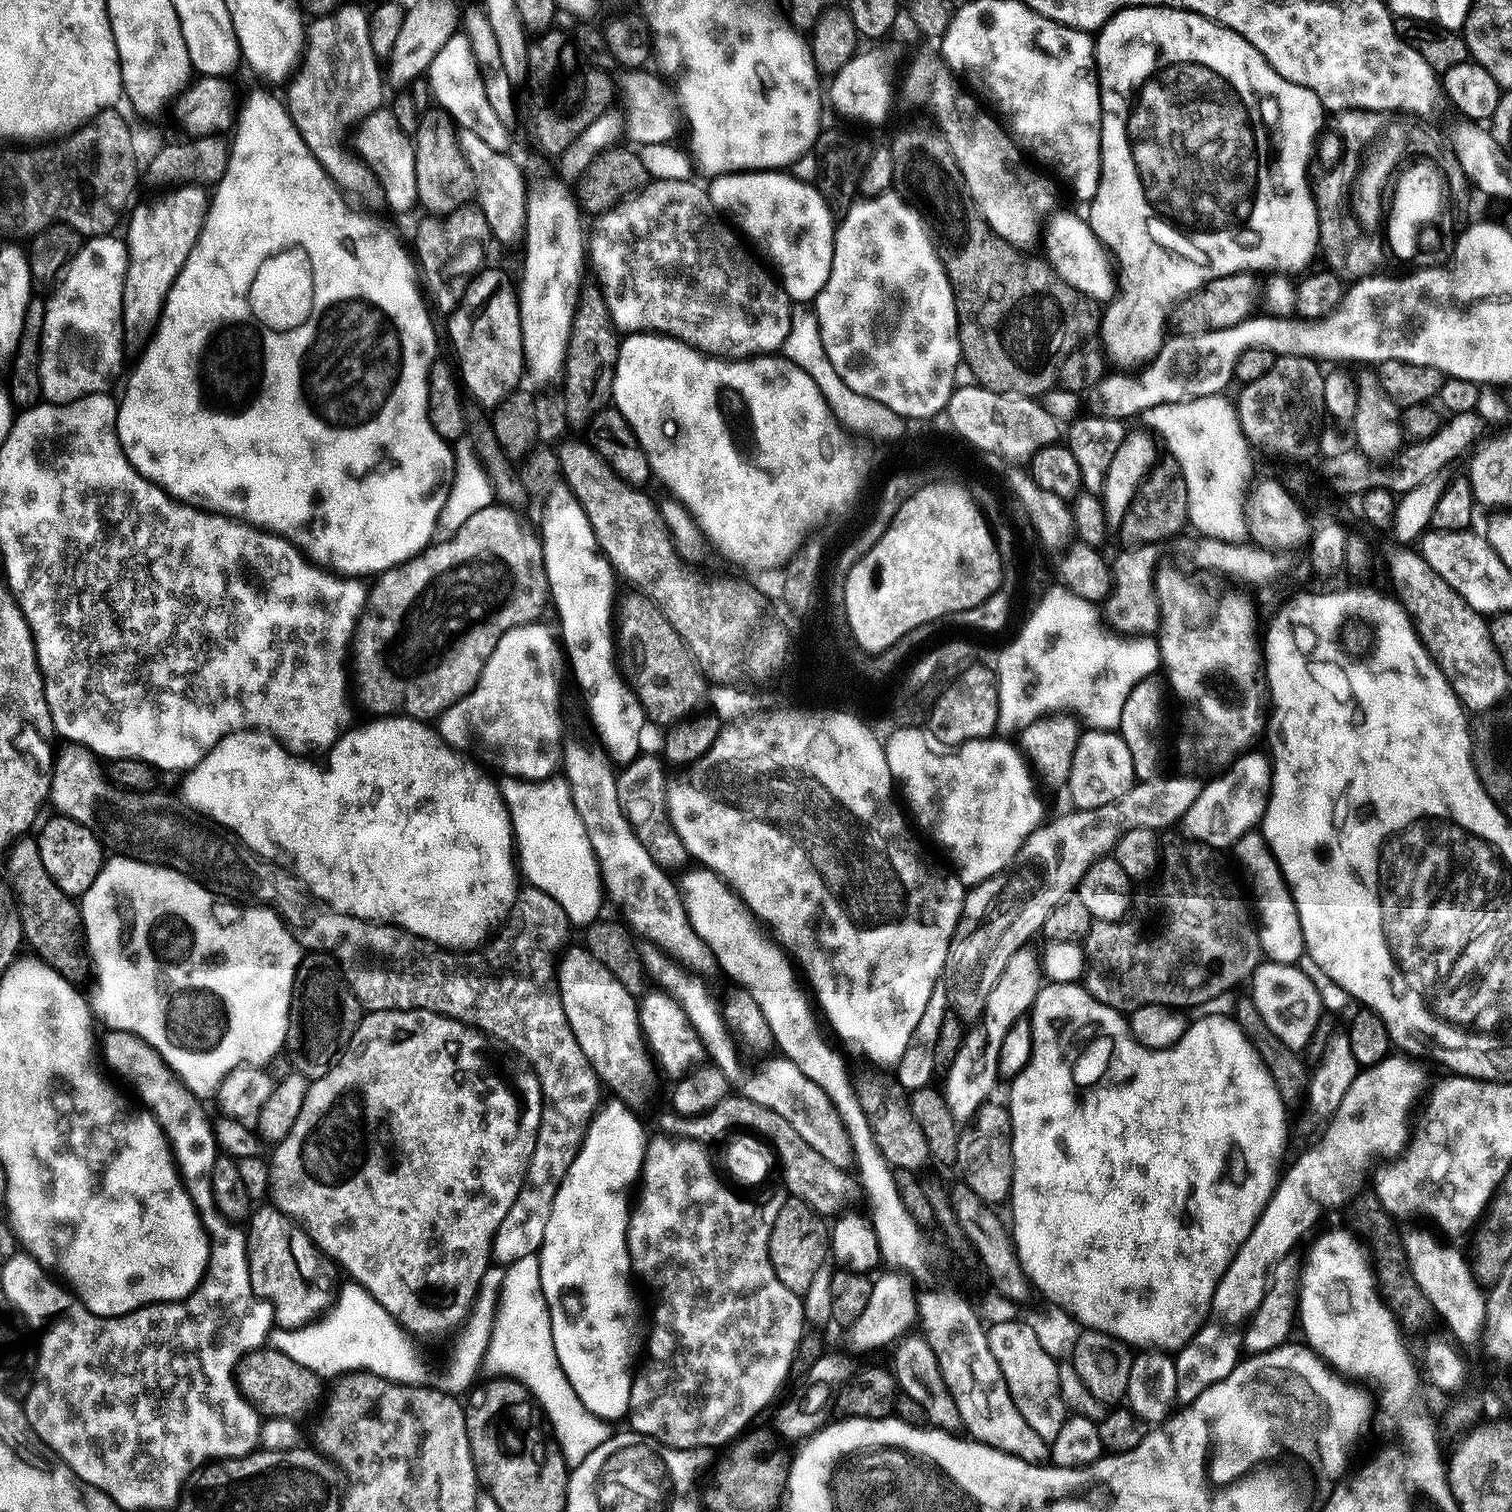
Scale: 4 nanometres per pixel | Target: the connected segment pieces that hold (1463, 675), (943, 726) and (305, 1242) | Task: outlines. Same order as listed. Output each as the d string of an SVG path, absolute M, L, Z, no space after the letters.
M1404 546L1394 548L1396 549L1388 556L1388 564L1392 567L1392 574L1400 583L1401 590L1404 591L1402 603L1416 625L1416 632L1420 635L1420 641L1424 643L1424 649L1440 667L1442 674L1448 679L1449 686L1452 687L1452 693L1460 699L1469 713L1484 714L1495 709L1505 699L1503 696L1508 692L1510 677L1506 674L1506 666L1502 666L1502 658L1498 658L1498 650L1494 650L1488 620L1481 613L1475 612L1461 598L1458 590L1454 590L1454 586L1446 582L1446 578L1438 578L1438 574L1434 574L1434 570L1430 570L1428 563L1420 557L1419 551L1407 552L1408 548Z
M983 662L971 664L944 689L943 694L934 702L932 711L927 713L927 735L937 745L948 750L971 740L991 737L997 731L999 693L997 673L993 669L991 672Z
M275 1206L267 1207L257 1207L251 1213L250 1223L246 1228L248 1269L250 1270L252 1289L256 1296L271 1305L272 1319L276 1328L304 1328L332 1307L338 1292L335 1287L328 1288L327 1280L320 1274L322 1256L312 1239L308 1237L308 1233L295 1220L289 1218L285 1212L280 1212Z

